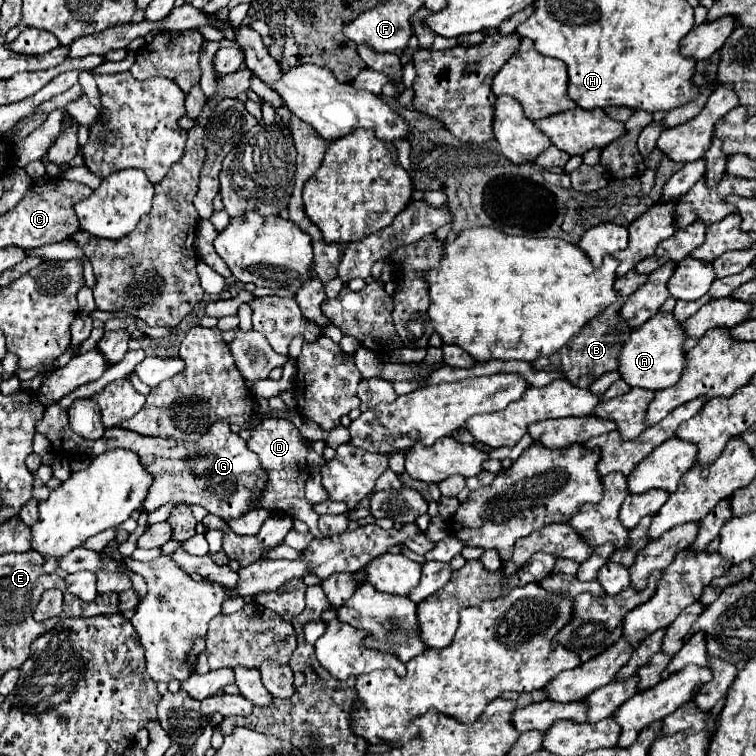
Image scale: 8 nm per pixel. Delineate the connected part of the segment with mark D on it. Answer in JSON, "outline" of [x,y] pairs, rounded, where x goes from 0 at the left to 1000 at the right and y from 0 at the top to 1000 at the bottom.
{"outline":[[[348,553],[348,558],[335,566],[332,579],[327,582],[327,593],[343,603],[345,619],[353,622],[353,630],[356,630],[351,648],[337,661],[337,667],[329,664],[329,672],[337,669],[337,672],[351,672],[351,675],[377,677],[388,685],[406,690],[406,696],[409,696],[409,701],[417,713],[429,712],[429,708],[422,704],[422,696],[419,696],[422,680],[414,677],[414,667],[409,661],[403,661],[403,656],[401,656],[409,622],[406,622],[406,611],[403,611],[406,593],[401,587],[401,577],[396,574],[396,569],[382,556]]]}

